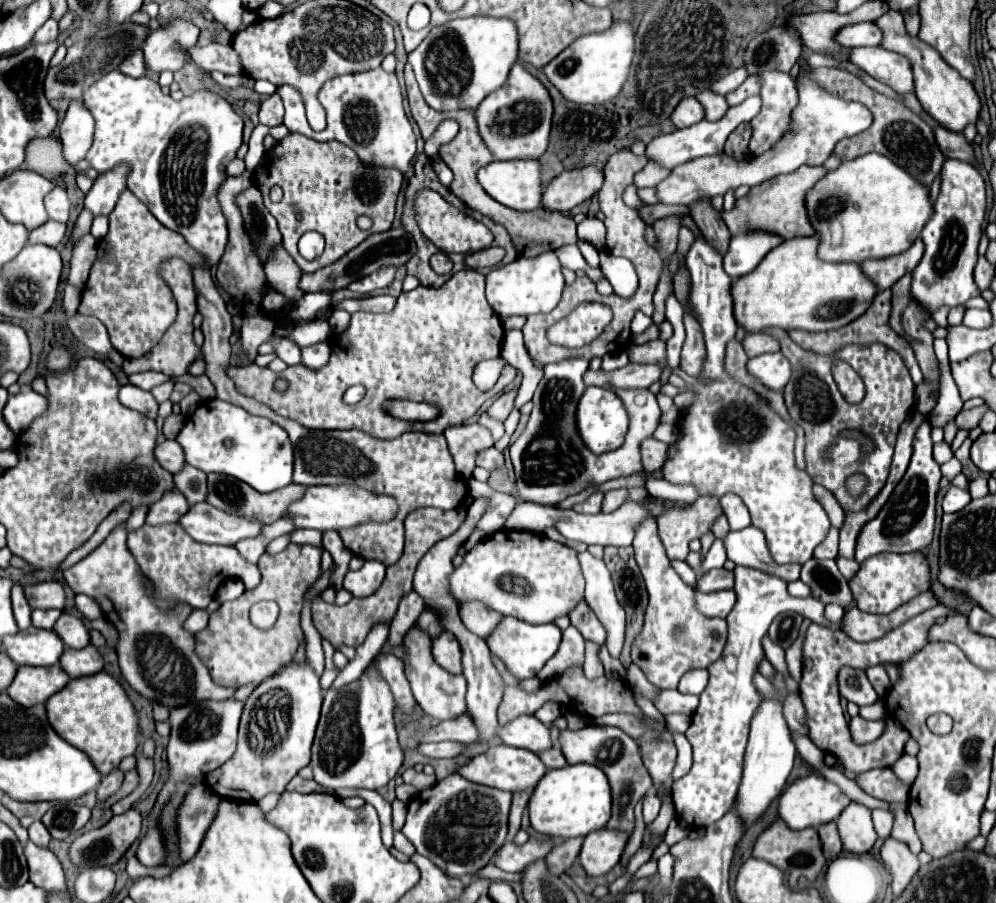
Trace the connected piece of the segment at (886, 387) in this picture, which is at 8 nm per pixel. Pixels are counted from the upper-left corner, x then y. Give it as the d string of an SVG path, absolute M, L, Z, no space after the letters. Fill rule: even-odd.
M764 330L764 332L770 332L780 340L782 354L792 364L792 376L784 388L784 400L786 400L790 418L796 424L800 424L806 432L806 472L808 476L816 484L822 484L824 488L828 488L838 498L844 510L858 512L866 508L868 502L886 484L898 428L910 414L910 408L914 406L914 382L910 378L910 372L904 360L898 356L898 352L890 350L884 344L870 344L870 346L851 344L836 352L835 358L850 364L860 374L860 378L866 382L864 400L860 404L848 404L846 400L842 400L842 394L832 378L832 372L830 372L832 360L828 356L814 354L814 352L800 348L782 330ZM852 428L866 434L874 442L878 452L872 452L866 458L860 458L860 448L856 440L838 438L842 430L852 430ZM826 450L828 450L828 460L824 460ZM854 474L862 474L868 480L866 490L858 498L850 496L846 490L846 480Z

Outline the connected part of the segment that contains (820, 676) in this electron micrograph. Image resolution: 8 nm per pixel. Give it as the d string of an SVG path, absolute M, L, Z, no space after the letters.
M936 606L930 608L914 618L910 618L906 624L902 624L900 628L888 632L882 640L874 640L868 644L860 644L850 640L844 632L832 632L826 626L818 626L818 624L810 624L804 636L804 644L802 644L802 680L800 680L800 698L804 702L806 708L806 724L808 724L808 736L812 738L812 742L828 754L834 754L840 764L850 770L850 772L866 772L872 768L886 768L892 766L902 754L904 754L904 744L910 738L910 734L906 732L906 728L902 728L902 724L898 724L892 716L886 718L886 732L864 746L856 746L852 736L850 736L850 728L848 722L844 718L844 712L840 708L840 696L838 696L838 672L844 666L850 668L858 668L858 670L866 670L874 664L880 662L906 662L914 652L922 650L928 644L928 630L932 628L932 624L940 618L940 616L950 616L954 614L954 610L946 608L946 606Z

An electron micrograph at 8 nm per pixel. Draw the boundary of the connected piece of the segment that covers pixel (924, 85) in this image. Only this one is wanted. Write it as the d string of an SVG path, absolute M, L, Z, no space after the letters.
M890 10L884 16L876 18L874 24L878 24L878 28L882 28L882 44L880 46L890 52L902 54L910 60L910 66L914 68L916 96L918 96L918 100L922 100L922 108L934 120L938 120L944 128L950 128L952 132L962 132L970 122L978 120L980 98L978 98L974 86L968 80L962 80L962 76L958 76L958 72L954 72L954 68L950 68L938 56L938 52L934 52L928 44L922 44L922 40L918 40L916 36L910 36L904 28L904 18L900 12Z

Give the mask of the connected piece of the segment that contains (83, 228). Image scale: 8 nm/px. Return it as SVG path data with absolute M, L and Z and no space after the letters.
M86 208L80 212L78 216L78 222L76 222L76 228L74 228L74 234L72 234L72 242L78 242L78 238L86 232L90 232L90 224L92 224L92 218L90 212L86 212Z

